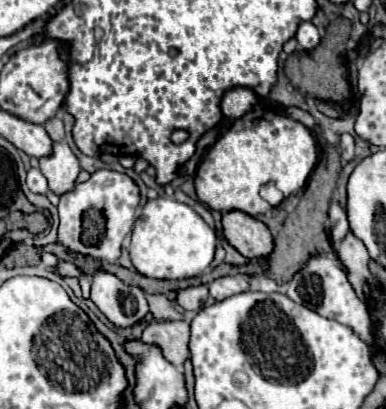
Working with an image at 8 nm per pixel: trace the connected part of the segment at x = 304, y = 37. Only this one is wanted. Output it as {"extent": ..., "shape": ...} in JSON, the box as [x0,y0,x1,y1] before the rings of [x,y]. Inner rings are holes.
{"extent":[296,22,320,50],"shape":[[[302,22],[298,32],[296,32],[296,40],[298,44],[304,48],[304,50],[312,50],[318,46],[320,42],[320,36],[318,36],[318,30],[312,22]]]}

